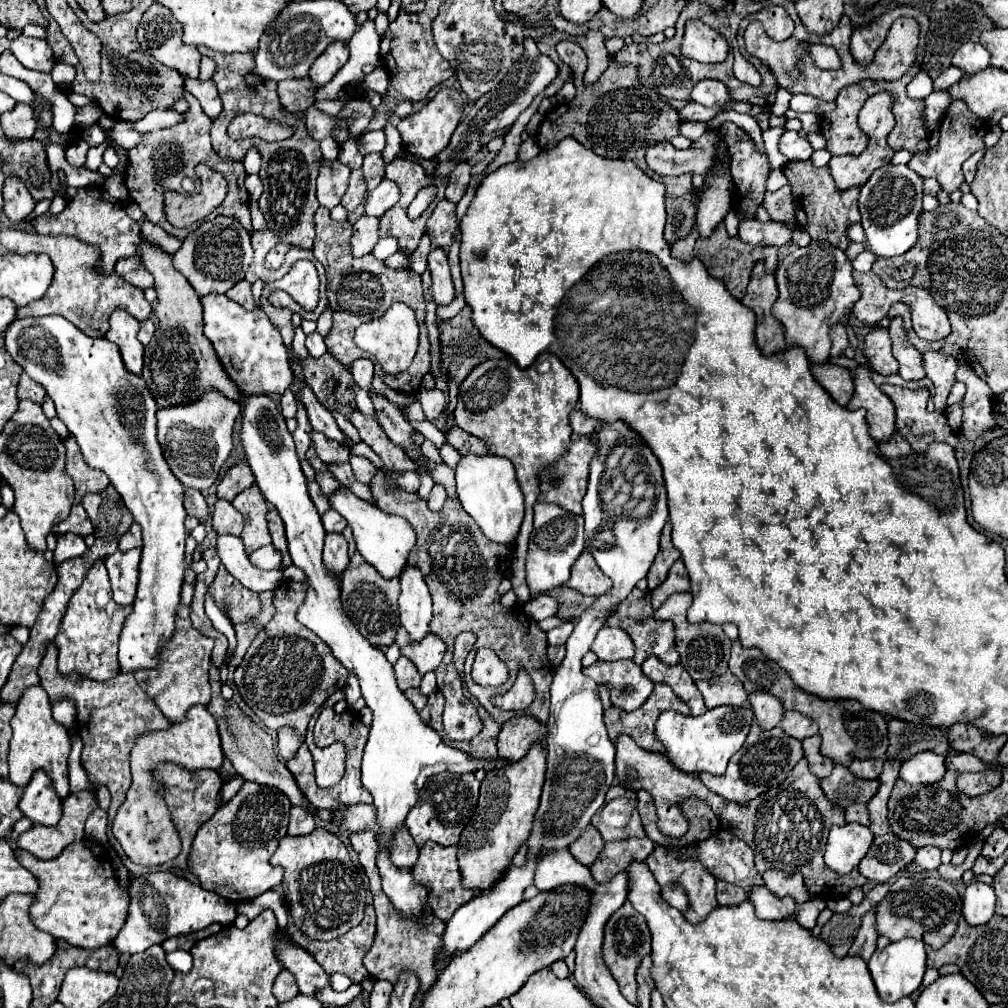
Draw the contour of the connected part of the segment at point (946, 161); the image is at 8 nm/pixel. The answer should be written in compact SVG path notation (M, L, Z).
M952 101L944 119L940 121L940 141L936 145L936 149L928 151L928 153L918 153L910 159L908 167L912 171L916 171L920 177L934 177L940 187L946 193L956 191L962 183L964 183L964 175L962 175L962 163L978 149L984 149L984 135L988 131L988 125L972 115L972 111L968 111L968 107L964 107L964 103L960 101Z

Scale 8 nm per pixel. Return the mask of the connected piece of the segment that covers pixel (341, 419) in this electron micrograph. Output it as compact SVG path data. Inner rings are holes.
M333 412L332 414L340 430L342 430L343 433L351 439L352 443L349 448L352 448L354 445L362 442L357 429L352 425L352 423L350 423L350 421L346 417L337 412Z

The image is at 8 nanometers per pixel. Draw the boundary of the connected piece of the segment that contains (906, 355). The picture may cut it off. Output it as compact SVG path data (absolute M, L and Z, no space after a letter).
M896 317L888 325L888 333L892 339L892 353L900 365L898 375L906 381L918 381L924 379L924 367L922 367L922 353L916 351L906 337L906 331L902 327L902 319Z

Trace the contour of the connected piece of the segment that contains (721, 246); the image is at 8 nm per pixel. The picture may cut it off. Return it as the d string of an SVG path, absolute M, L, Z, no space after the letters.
M720 223L720 227L710 235L710 239L700 239L698 231L694 227L694 231L686 239L680 239L678 243L672 245L672 257L680 259L680 261L692 261L694 257L700 259L704 263L704 267L708 269L708 273L726 285L726 289L732 293L734 299L742 299L746 295L750 273L758 261L762 261L766 265L768 273L774 273L778 267L778 263L776 263L778 249L776 247L752 247L752 245L742 243L738 237L730 239L724 229L724 223Z

